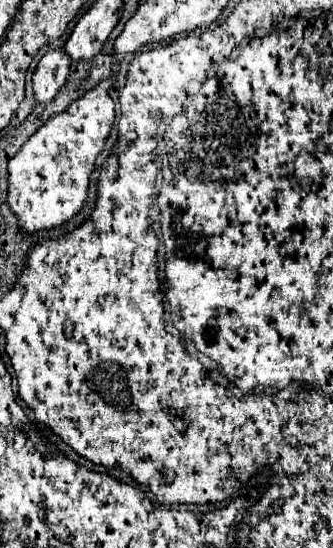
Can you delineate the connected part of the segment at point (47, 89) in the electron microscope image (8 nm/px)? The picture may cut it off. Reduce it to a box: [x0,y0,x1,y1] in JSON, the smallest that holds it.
[32,49,70,103]

